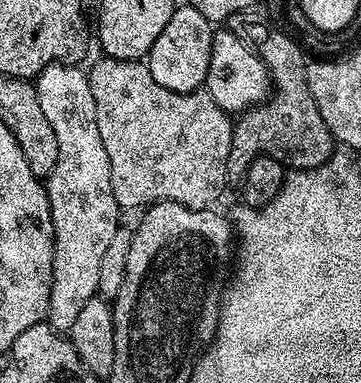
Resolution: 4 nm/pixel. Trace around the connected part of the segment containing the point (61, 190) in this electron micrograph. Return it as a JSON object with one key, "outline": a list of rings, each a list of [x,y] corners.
{"outline":[[[50,65],[42,69],[33,81],[37,99],[41,99],[41,111],[45,111],[45,119],[49,119],[49,127],[53,127],[57,135],[57,167],[53,167],[45,181],[55,228],[53,287],[45,321],[60,331],[70,331],[85,303],[98,294],[101,259],[113,235],[121,227],[121,210],[117,199],[113,199],[113,183],[109,179],[109,155],[105,155],[105,143],[101,143],[101,130],[97,128],[97,103],[93,103],[87,73],[81,70],[73,65]]]}

